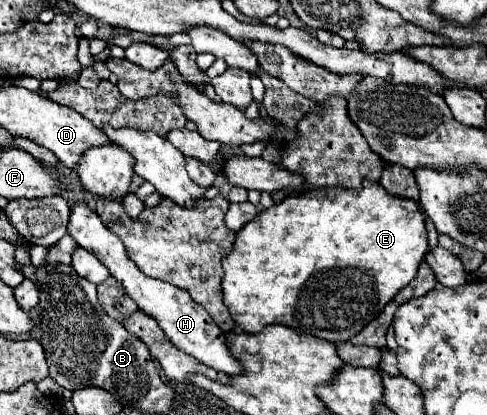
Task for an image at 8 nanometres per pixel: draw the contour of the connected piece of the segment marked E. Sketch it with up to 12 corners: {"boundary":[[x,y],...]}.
{"boundary":[[371,180],[237,232],[249,334],[349,340],[415,278],[425,216]]}

